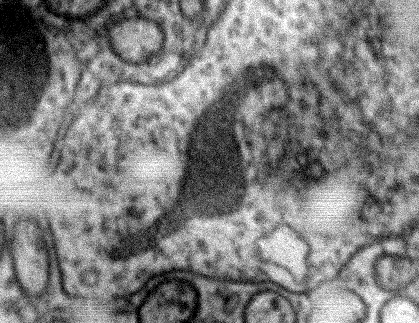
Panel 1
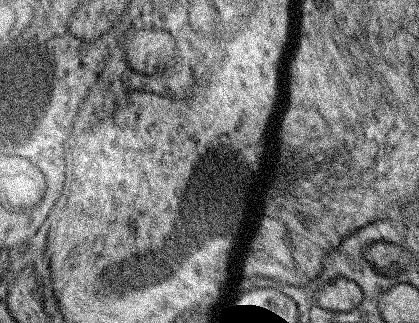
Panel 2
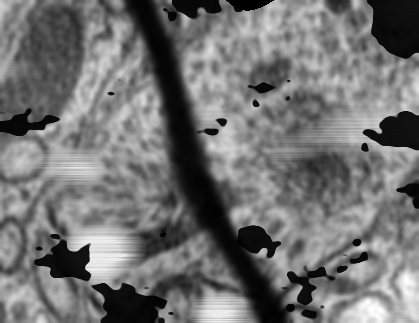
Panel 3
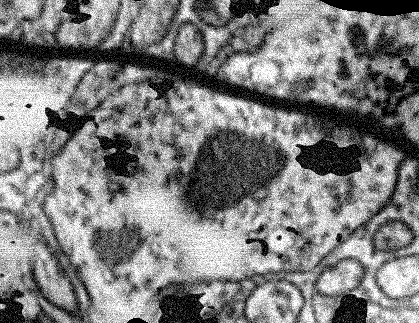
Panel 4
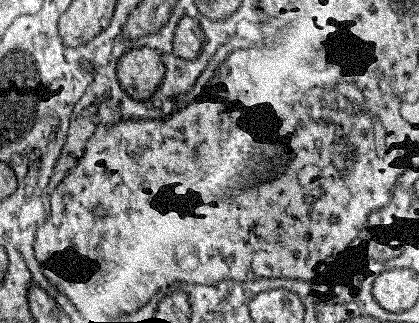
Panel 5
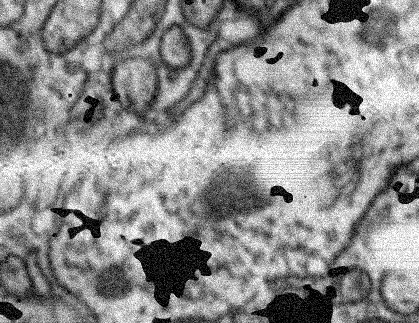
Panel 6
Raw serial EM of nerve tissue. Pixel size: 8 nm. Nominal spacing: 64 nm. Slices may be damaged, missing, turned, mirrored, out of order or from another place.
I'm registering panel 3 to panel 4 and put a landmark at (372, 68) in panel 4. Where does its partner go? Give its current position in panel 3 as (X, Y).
(360, 35)

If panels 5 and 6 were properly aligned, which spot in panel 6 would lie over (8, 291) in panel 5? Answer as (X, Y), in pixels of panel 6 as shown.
(27, 297)

